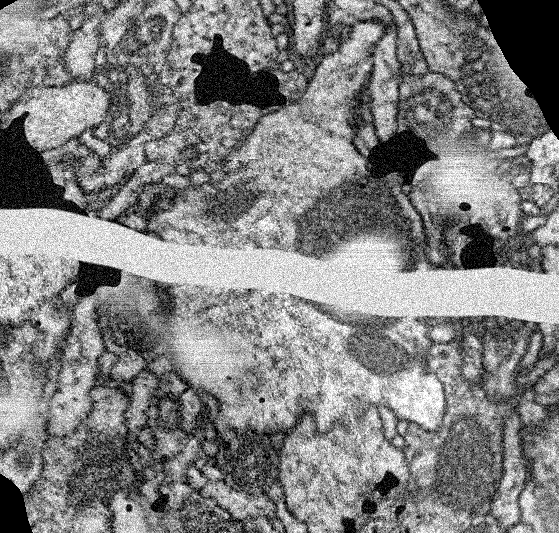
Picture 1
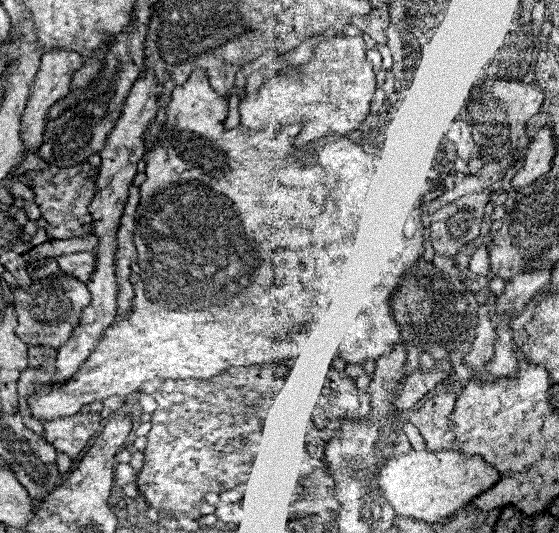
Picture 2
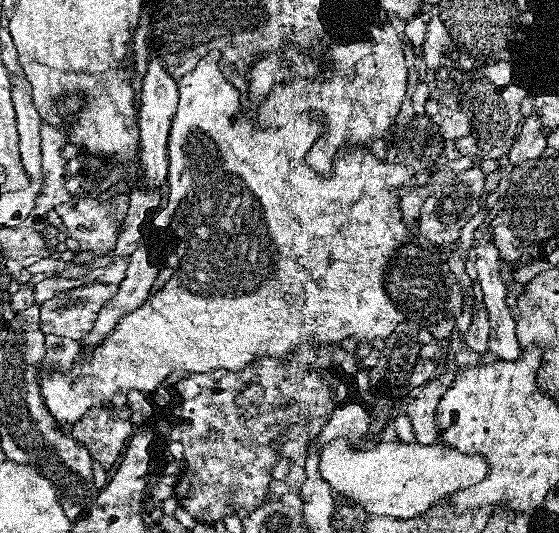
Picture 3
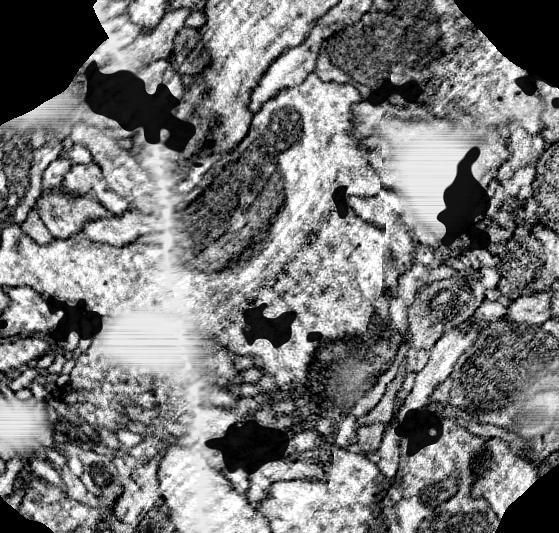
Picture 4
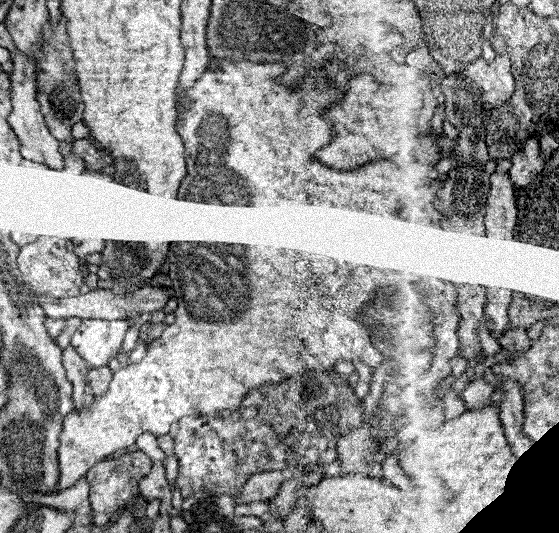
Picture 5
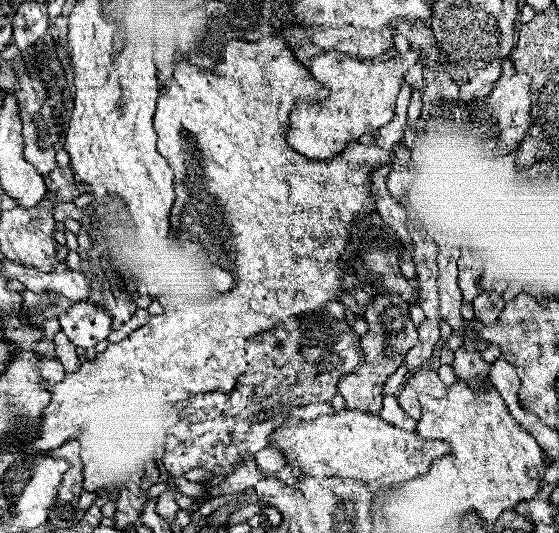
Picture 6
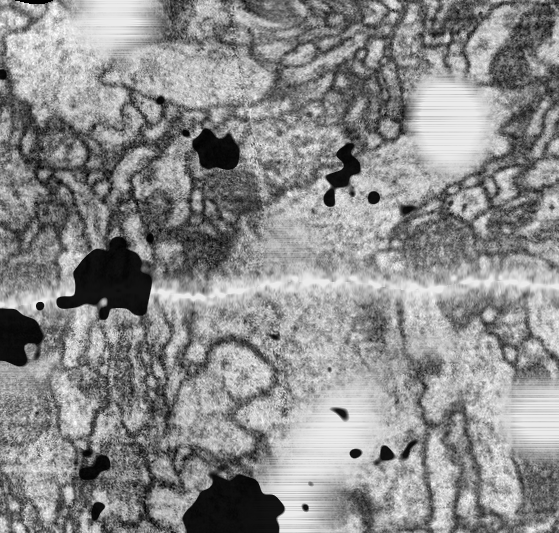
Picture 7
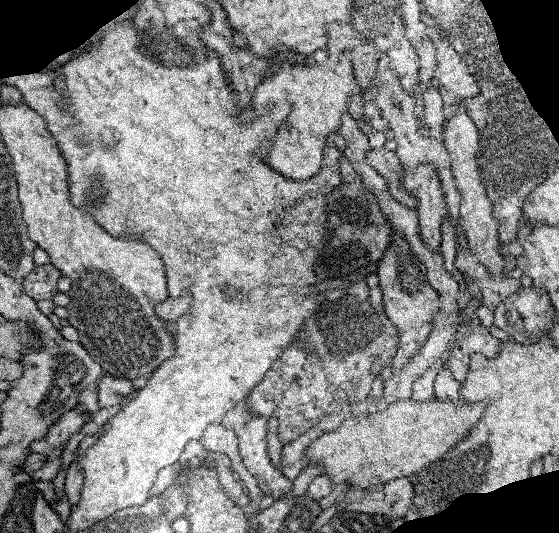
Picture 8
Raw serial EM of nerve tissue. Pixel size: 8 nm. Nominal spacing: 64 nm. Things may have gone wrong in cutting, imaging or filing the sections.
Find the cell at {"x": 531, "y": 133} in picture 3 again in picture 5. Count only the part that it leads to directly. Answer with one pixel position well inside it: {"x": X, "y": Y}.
{"x": 526, "y": 166}

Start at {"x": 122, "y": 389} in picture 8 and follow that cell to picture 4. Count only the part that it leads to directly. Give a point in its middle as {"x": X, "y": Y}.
{"x": 79, "y": 181}

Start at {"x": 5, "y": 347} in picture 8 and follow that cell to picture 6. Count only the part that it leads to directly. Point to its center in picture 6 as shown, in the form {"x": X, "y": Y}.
{"x": 27, "y": 237}

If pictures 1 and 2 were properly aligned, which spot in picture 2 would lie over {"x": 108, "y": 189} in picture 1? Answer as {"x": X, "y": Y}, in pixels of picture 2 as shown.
{"x": 437, "y": 395}

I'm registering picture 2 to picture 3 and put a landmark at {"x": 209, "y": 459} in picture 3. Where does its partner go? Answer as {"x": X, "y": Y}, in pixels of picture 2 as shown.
{"x": 172, "y": 449}

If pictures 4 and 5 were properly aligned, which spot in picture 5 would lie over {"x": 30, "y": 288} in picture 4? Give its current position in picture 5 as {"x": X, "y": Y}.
{"x": 101, "y": 462}

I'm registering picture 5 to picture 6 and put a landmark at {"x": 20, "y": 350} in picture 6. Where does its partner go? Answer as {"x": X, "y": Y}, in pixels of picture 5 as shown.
{"x": 33, "y": 377}

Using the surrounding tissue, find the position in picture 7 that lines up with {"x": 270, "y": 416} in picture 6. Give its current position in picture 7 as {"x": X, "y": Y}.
{"x": 272, "y": 105}

